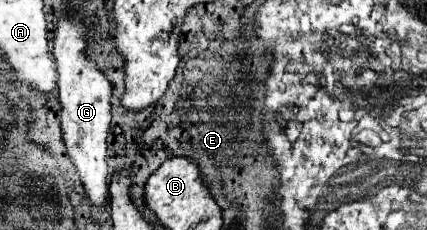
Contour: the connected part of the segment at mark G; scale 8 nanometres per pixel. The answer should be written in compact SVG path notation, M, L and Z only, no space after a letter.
M80 16L62 18L58 22L56 38L54 38L54 58L58 70L58 100L60 100L60 128L62 140L66 144L66 152L76 166L86 200L92 208L104 212L110 204L108 182L106 182L106 152L108 152L108 132L110 132L110 94L112 86L98 70L96 62L84 56L86 40L84 40L84 24Z

